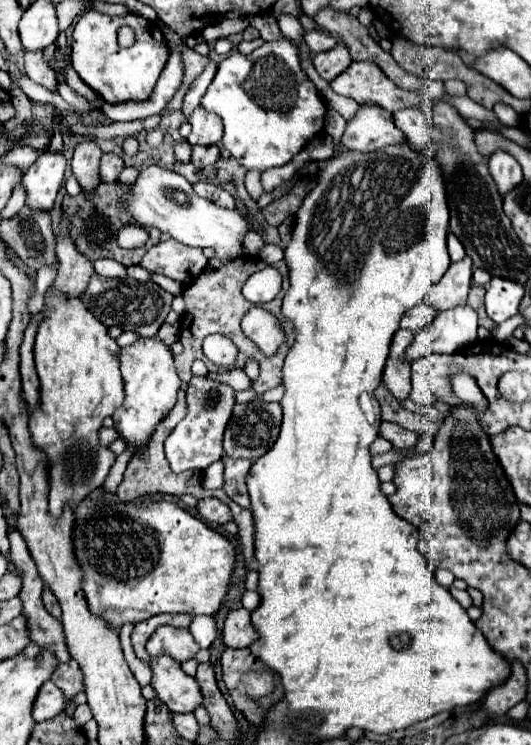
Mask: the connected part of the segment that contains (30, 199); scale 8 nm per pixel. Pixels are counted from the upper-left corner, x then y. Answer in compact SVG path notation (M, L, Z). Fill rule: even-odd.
M42 151L36 163L24 173L22 187L26 189L26 205L36 213L50 213L58 189L64 183L64 169L66 159L64 155L52 155L48 151Z

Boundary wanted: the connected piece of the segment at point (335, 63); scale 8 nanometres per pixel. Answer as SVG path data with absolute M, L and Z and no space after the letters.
M338 45L330 51L314 55L314 67L320 73L320 77L326 81L332 81L334 77L338 77L350 63L352 63L352 59L344 45Z

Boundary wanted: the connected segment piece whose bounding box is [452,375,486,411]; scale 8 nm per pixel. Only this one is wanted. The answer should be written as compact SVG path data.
M454 375L452 377L452 387L454 387L454 393L458 397L472 401L478 411L486 409L486 399L484 399L482 391L478 389L478 385L474 383L474 379L470 375Z

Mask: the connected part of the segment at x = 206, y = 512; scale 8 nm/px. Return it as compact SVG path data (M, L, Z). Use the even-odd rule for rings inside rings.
M214 497L198 501L196 509L206 521L212 521L212 523L218 523L218 525L224 525L224 523L232 521L232 511L226 505L222 505L222 501L218 501Z

